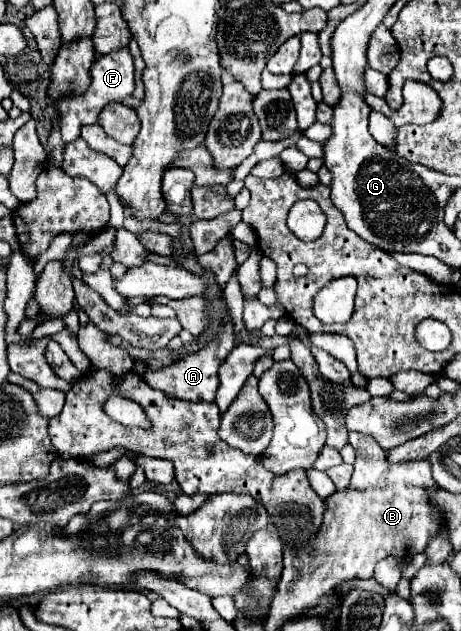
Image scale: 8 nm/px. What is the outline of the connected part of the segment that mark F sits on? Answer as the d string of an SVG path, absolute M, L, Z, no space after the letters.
M129 48L109 52L103 58L95 60L95 64L91 68L91 88L81 96L67 96L59 102L59 112L61 112L59 132L61 132L61 138L65 144L81 138L81 128L95 124L103 106L107 106L111 102L123 102L127 96L133 94L133 88L135 88L133 70L135 68L133 68L133 58L129 54Z

